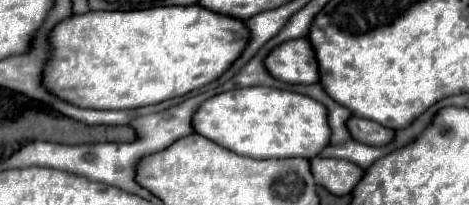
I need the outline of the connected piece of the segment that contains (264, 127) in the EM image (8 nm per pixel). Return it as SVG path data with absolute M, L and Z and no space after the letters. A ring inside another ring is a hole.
M237 87L207 99L193 117L195 133L253 159L317 157L331 139L325 105L315 99L275 87Z

